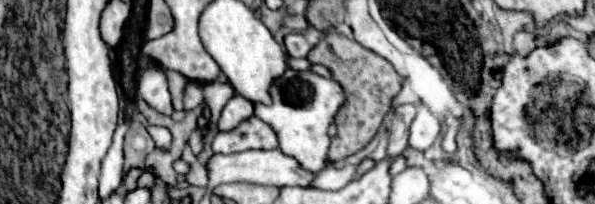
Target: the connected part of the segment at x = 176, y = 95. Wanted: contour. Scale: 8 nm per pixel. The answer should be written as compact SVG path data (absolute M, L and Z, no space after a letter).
M155 63L157 67L161 67L165 71L165 77L169 79L169 91L171 91L171 99L173 99L173 109L183 111L183 93L185 87L191 83L189 79L185 79L185 75L177 75L177 71L169 71L165 69L161 63Z

